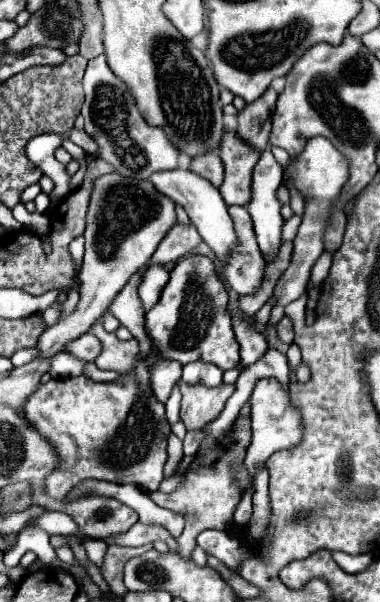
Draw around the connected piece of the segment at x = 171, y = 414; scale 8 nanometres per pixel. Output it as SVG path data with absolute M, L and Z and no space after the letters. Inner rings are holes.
M175 386L165 403L166 417L170 425L175 424L180 419L181 398L179 386Z

